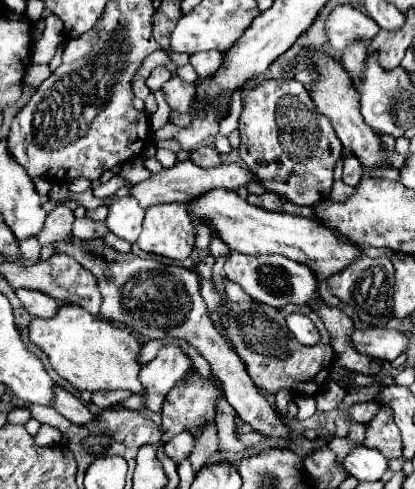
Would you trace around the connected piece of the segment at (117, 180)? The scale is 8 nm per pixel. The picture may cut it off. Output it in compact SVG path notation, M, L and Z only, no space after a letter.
M114 176L114 178L110 178L110 180L104 182L104 184L96 184L96 186L92 188L92 194L98 196L98 198L108 198L108 196L116 194L118 188L122 188L122 186L124 186L124 180L122 180L120 176Z

